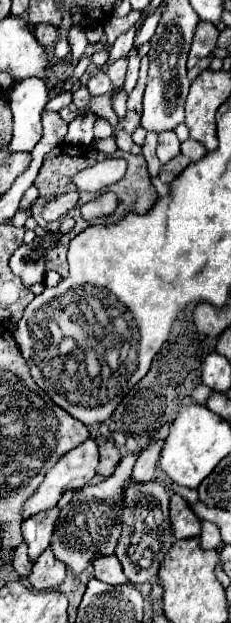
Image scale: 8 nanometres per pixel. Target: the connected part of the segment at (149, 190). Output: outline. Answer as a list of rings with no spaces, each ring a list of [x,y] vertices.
[[[125,152],[127,160],[127,174],[109,190],[119,196],[119,206],[115,210],[115,220],[121,220],[125,214],[145,214],[155,204],[155,188],[147,174],[147,164],[143,156],[135,156]]]

